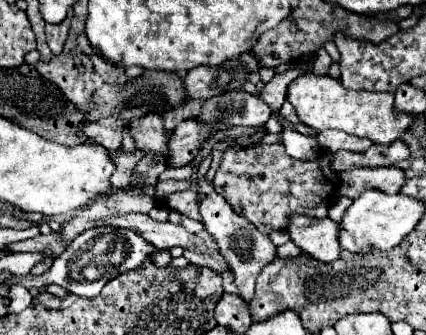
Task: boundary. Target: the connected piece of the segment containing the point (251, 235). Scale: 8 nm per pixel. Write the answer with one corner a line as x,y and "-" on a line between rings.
202,178
198,182
198,192
204,194
204,198
200,202
202,224
216,238
222,256
226,258
226,262
230,264
230,268
234,272
234,282
238,286
238,292
248,302
248,298
252,298
252,290
254,290
256,276
260,274
260,270
266,264
270,264
276,258
276,246
270,242
268,236
260,234
246,218
240,218
228,206
228,202
224,202
224,198
220,198
220,194
216,194
216,190
212,190
212,184
206,182
206,178

